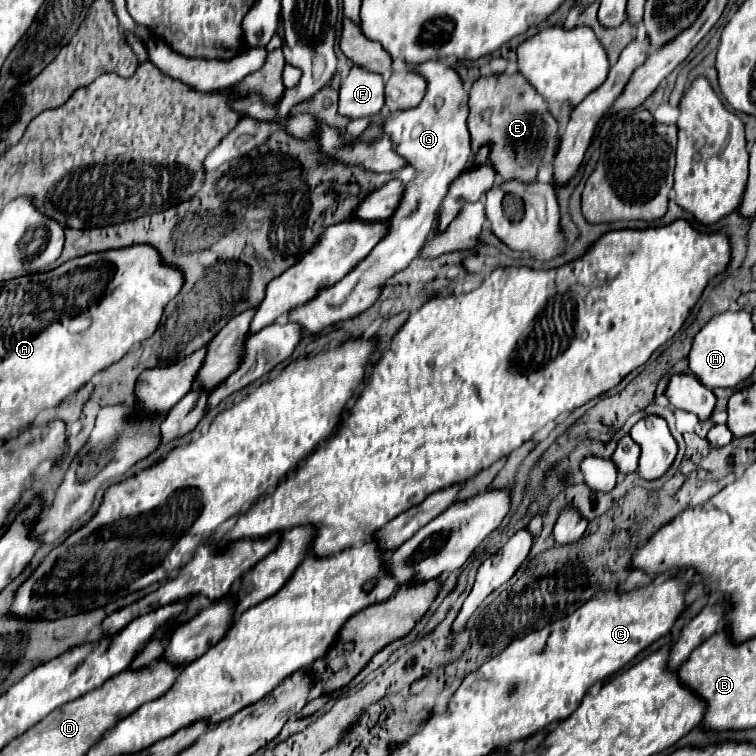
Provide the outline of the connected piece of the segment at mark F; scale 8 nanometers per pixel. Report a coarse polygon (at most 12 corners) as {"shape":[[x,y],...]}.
{"shape":[[353,65],[339,113],[371,117],[383,107],[383,77]]}

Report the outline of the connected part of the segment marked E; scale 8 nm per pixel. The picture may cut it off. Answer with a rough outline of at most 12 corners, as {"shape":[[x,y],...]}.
{"shape":[[521,73],[469,93],[473,151],[507,179],[535,181],[557,121]]}

